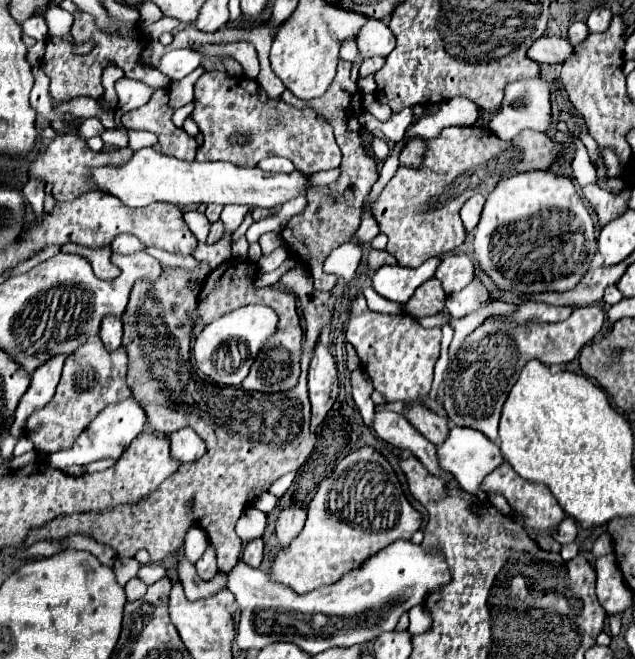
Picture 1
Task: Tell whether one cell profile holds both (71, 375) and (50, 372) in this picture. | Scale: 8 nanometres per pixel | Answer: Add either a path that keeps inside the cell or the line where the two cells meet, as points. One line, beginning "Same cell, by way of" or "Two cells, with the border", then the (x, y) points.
Two cells, with the border (24, 435), (28, 416), (34, 410), (47, 406), (48, 402), (54, 397), (66, 357)

